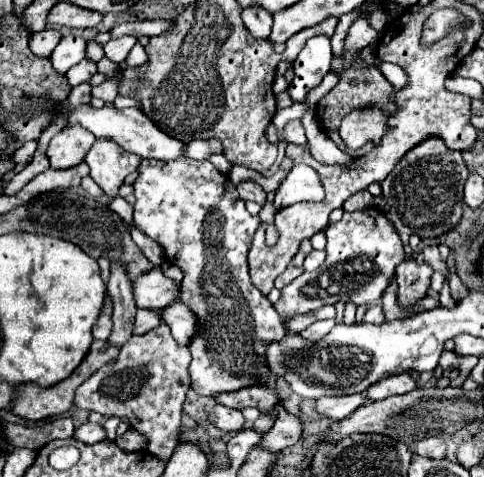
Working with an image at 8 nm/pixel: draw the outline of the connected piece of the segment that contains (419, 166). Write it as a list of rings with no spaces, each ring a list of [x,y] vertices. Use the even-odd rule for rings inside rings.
[[[440,137],[424,139],[396,163],[396,169],[392,169],[380,187],[386,199],[384,211],[392,213],[388,217],[392,217],[404,245],[408,245],[410,235],[436,239],[460,223],[466,179],[468,167],[462,153],[448,149]]]

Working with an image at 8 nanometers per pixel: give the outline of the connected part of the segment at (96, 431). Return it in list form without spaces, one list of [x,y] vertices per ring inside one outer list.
[[[88,421],[88,423],[80,425],[74,431],[74,439],[82,441],[82,443],[98,443],[98,441],[104,441],[106,439],[106,431],[104,431],[102,425]]]

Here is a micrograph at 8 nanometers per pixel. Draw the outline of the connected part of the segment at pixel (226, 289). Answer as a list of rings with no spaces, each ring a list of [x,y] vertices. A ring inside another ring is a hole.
[[[184,159],[184,161],[168,161],[168,163],[158,163],[158,161],[142,161],[138,167],[138,179],[134,183],[134,197],[136,197],[136,205],[134,205],[134,223],[136,227],[146,233],[150,239],[154,239],[166,253],[166,259],[174,265],[178,265],[184,273],[182,279],[182,289],[184,289],[184,297],[182,303],[188,305],[198,317],[200,317],[200,333],[192,339],[190,351],[192,351],[192,363],[190,363],[190,377],[192,377],[192,389],[198,395],[218,395],[218,387],[248,387],[248,385],[256,385],[256,381],[262,381],[264,385],[268,385],[274,375],[268,371],[266,367],[266,343],[270,341],[278,341],[286,335],[284,323],[280,319],[280,315],[276,313],[274,305],[268,301],[268,297],[264,297],[250,281],[250,273],[248,273],[248,249],[252,243],[252,235],[256,231],[256,227],[260,225],[260,217],[252,217],[246,211],[244,201],[240,201],[236,185],[232,185],[232,181],[228,177],[224,177],[222,173],[216,173],[216,167],[210,161],[194,161],[194,159]]]

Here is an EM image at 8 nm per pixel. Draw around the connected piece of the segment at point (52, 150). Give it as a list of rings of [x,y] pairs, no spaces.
[[[80,125],[64,127],[48,147],[48,159],[52,169],[68,169],[84,161],[84,155],[92,147],[92,141],[96,137],[88,133]]]

